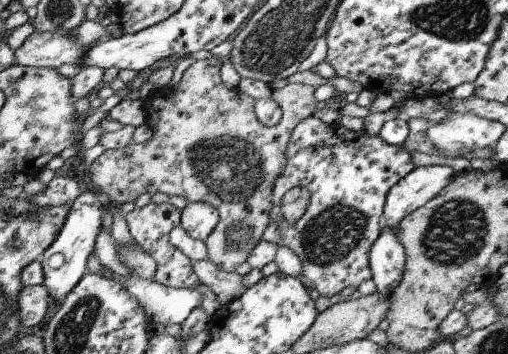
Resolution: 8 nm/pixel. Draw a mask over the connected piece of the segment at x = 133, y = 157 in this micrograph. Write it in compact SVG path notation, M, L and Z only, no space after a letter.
M211 57L207 60L196 60L192 63L188 68L186 68L180 77L180 80L176 85L170 86L162 86L158 89L155 89L144 101L142 101L142 105L144 107L144 111L146 111L145 107L150 109L150 115L148 119L146 119L146 123L148 123L149 128L153 131L150 139L141 143L130 143L124 146L120 146L119 149L116 148L114 150L107 149L104 150L90 165L90 185L96 189L96 191L104 193L107 197L112 201L112 204L121 204L123 202L132 203L136 199L136 197L140 193L144 193L145 191L149 191L152 193L161 193L167 195L176 195L176 197L184 197L184 199L188 199L188 195L190 195L190 187L194 187L194 189L204 189L206 193L204 193L201 201L204 201L210 204L212 207L216 208L216 211L219 215L218 223L214 226L214 229L210 232L210 235L206 237L203 241L205 243L208 257L207 259L214 265L216 265L216 273L217 274L226 274L233 271L234 266L245 261L248 252L257 245L257 241L261 239L262 232L266 229L266 226L269 224L269 215L267 214L271 208L271 193L273 188L273 183L276 181L277 177L282 173L282 170L285 166L286 156L286 146L288 145L288 140L290 137L290 133L292 133L292 128L305 117L310 116L314 111L314 105L316 105L315 97L312 95L314 93L314 87L312 85L301 84L301 83L287 83L281 89L272 90L271 95L274 97L274 101L278 101L279 107L281 109L281 118L280 121L273 125L272 127L264 127L256 118L255 113L253 112L254 98L242 93L238 89L228 89L224 84L220 82L220 77L218 70L220 69L221 64L215 59L215 57Z

